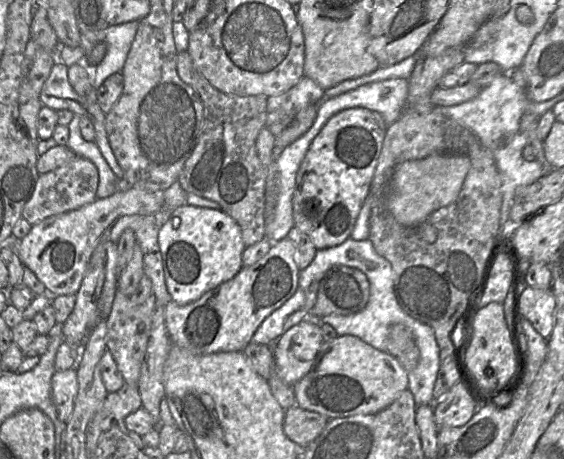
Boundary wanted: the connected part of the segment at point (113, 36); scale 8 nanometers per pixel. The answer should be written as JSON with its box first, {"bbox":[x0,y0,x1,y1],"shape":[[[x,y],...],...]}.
{"bbox":[88,21,138,89],"shape":[[[129,21],[104,29],[103,41],[107,45],[106,54],[96,67],[88,67],[94,89],[98,89],[110,75],[121,73],[136,35],[138,22]]]}

